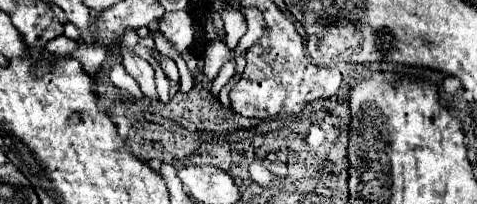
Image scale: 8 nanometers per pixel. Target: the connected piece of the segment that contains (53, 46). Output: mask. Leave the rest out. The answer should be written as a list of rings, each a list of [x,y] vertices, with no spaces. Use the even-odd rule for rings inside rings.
[[[60,35],[60,37],[52,39],[52,41],[48,41],[46,49],[52,51],[54,55],[68,55],[68,53],[74,53],[78,49],[78,41],[72,41],[66,35]]]

